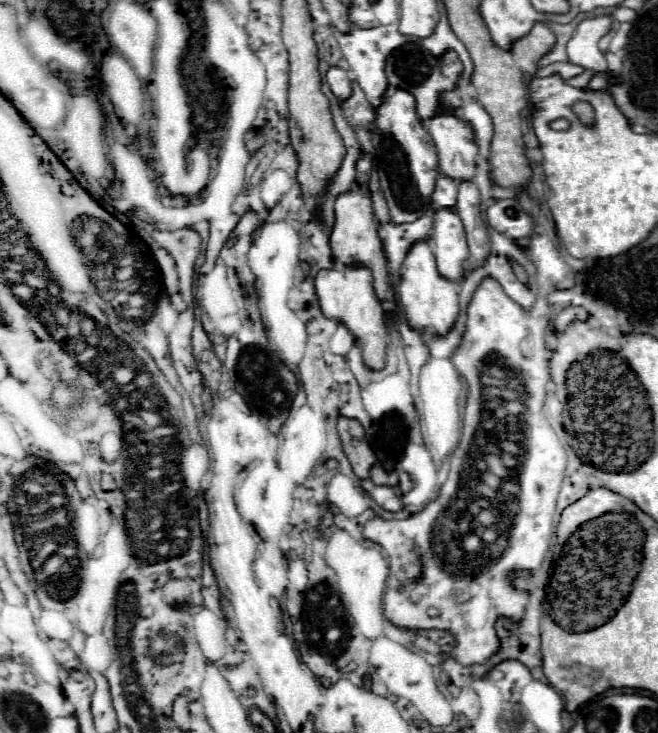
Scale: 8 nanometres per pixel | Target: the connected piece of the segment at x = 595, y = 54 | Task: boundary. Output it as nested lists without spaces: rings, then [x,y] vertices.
[[[611,15],[585,19],[577,25],[575,35],[567,43],[569,61],[593,71],[593,77],[589,81],[589,89],[593,91],[605,91],[609,87],[607,61],[605,61],[605,55],[599,51],[597,43],[603,35],[611,31],[611,25],[613,25]]]

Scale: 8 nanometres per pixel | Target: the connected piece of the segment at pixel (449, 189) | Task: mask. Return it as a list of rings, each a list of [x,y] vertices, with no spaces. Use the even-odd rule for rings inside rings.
[[[439,173],[435,181],[435,191],[433,191],[433,207],[435,209],[453,207],[455,197],[457,197],[457,183],[451,177]]]

